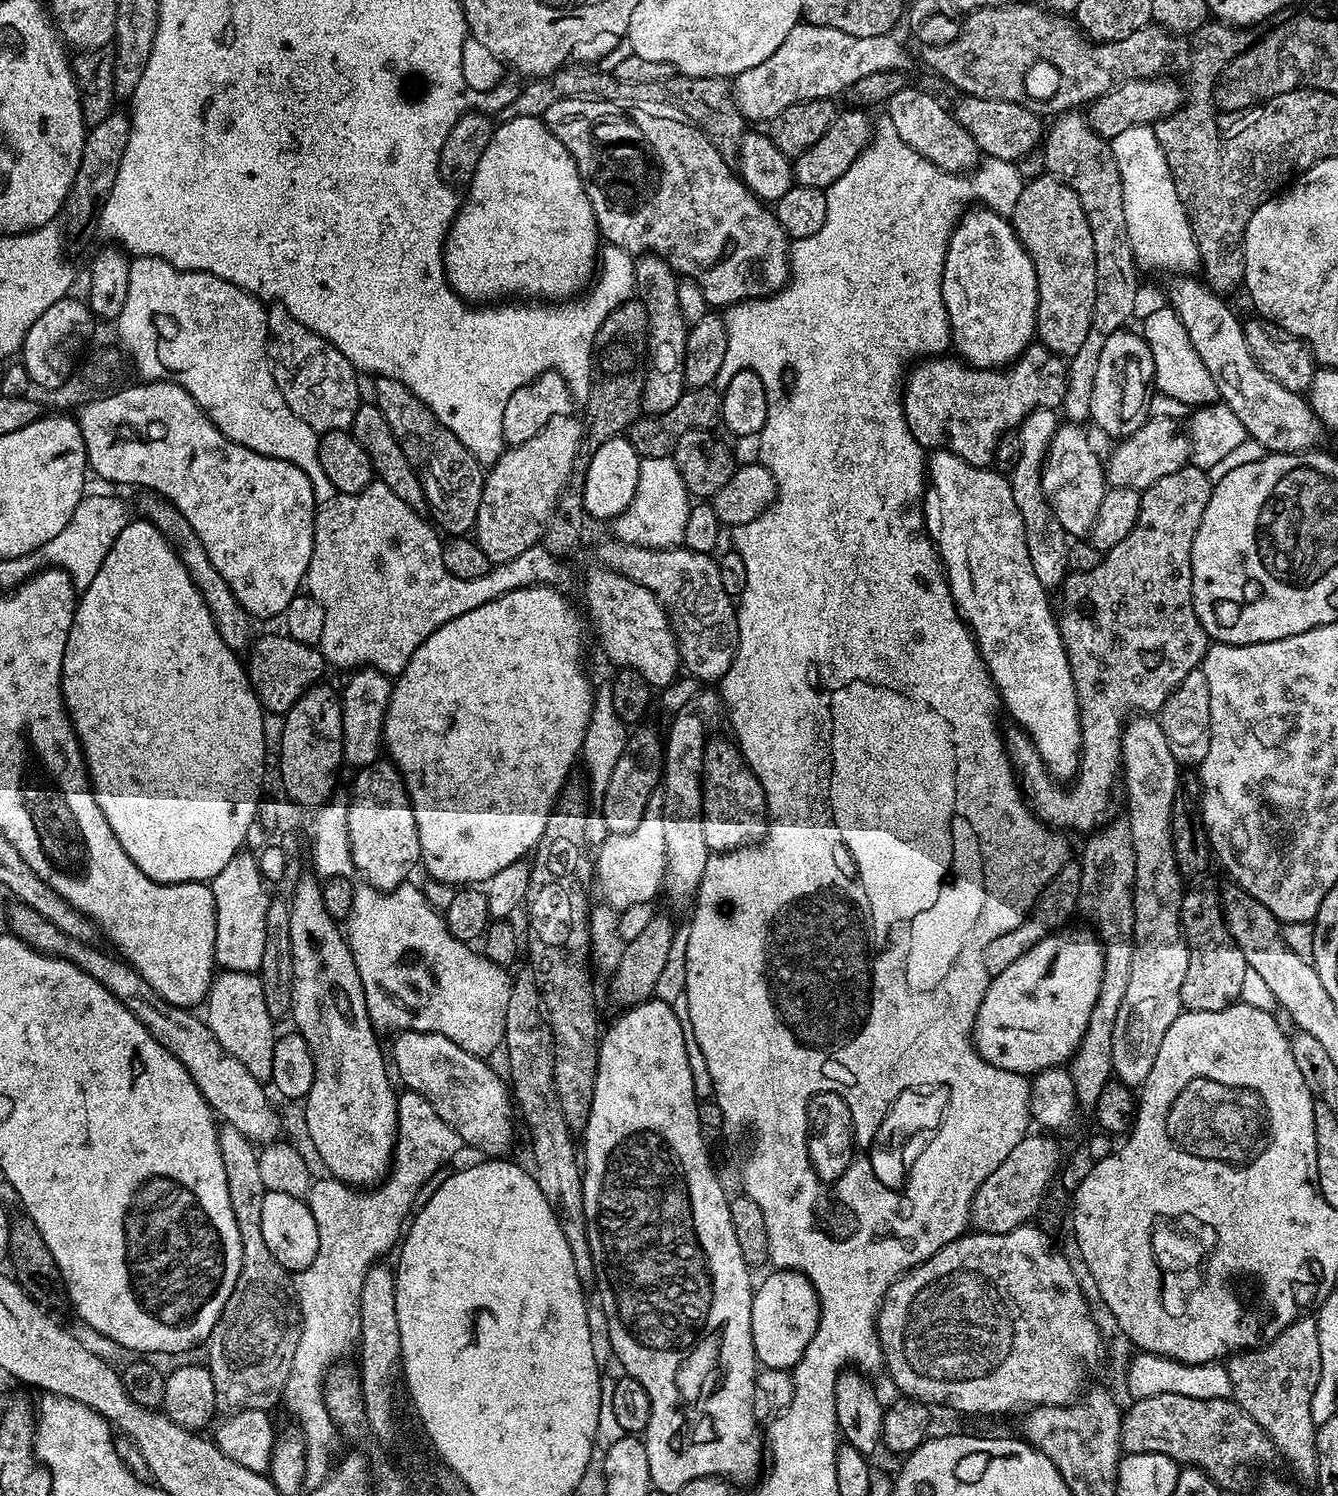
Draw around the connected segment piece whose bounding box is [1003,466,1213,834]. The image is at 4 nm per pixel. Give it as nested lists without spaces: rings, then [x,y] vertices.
[[[1185,466],[1182,470],[1176,470],[1174,474],[1166,474],[1166,478],[1158,478],[1149,488],[1140,492],[1140,513],[1138,522],[1118,546],[1103,553],[1101,562],[1094,566],[1094,570],[1089,572],[1072,572],[1065,576],[1062,591],[1058,600],[1058,625],[1060,628],[1060,638],[1064,643],[1064,650],[1068,655],[1070,670],[1074,686],[1076,687],[1076,697],[1080,703],[1080,768],[1076,771],[1074,779],[1071,781],[1069,792],[1063,792],[1061,785],[1046,770],[1038,750],[1032,744],[1024,729],[1019,726],[1012,726],[1009,732],[1003,737],[1005,748],[1008,749],[1008,758],[1012,761],[1012,767],[1018,777],[1018,783],[1026,797],[1037,820],[1048,825],[1053,830],[1065,830],[1069,828],[1072,832],[1084,832],[1091,834],[1097,828],[1104,827],[1113,815],[1112,803],[1116,800],[1116,784],[1122,780],[1122,761],[1120,758],[1120,738],[1124,734],[1124,726],[1128,723],[1133,714],[1156,714],[1159,713],[1170,694],[1175,691],[1181,682],[1187,678],[1191,671],[1199,669],[1204,662],[1204,656],[1208,653],[1210,637],[1204,632],[1204,627],[1200,625],[1198,614],[1192,605],[1192,547],[1194,546],[1194,534],[1198,534],[1198,526],[1202,522],[1202,514],[1206,514],[1206,502],[1210,502],[1213,481],[1209,480],[1208,473],[1202,468]]]

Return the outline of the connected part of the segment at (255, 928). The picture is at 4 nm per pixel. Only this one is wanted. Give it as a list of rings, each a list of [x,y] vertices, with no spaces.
[[[248,850],[236,853],[210,882],[216,911],[214,954],[217,965],[226,972],[259,973],[266,946],[266,910],[270,903],[269,885],[260,874],[260,862]]]

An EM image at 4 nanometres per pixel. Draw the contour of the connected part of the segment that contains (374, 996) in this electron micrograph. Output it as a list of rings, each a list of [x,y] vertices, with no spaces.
[[[361,883],[346,921],[346,939],[362,978],[366,1010],[373,1028],[396,1028],[397,1033],[442,1034],[462,1046],[462,1050],[485,1058],[503,1045],[506,1006],[513,982],[509,969],[498,967],[479,951],[471,952],[465,941],[455,940],[444,925],[443,915],[424,901],[423,892],[415,883],[399,884],[393,892],[379,892]]]

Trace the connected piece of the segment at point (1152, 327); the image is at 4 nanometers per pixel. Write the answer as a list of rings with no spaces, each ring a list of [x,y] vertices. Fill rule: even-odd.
[[[1171,306],[1163,307],[1154,309],[1145,318],[1144,328],[1142,327],[1144,341],[1150,346],[1150,354],[1156,367],[1155,391],[1189,406],[1217,403],[1214,378],[1210,378],[1210,370],[1206,370],[1202,358],[1198,358],[1198,350],[1194,350],[1186,334],[1186,326],[1182,326],[1178,314]]]

